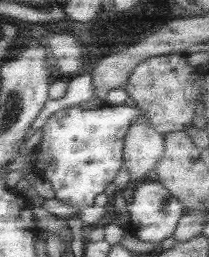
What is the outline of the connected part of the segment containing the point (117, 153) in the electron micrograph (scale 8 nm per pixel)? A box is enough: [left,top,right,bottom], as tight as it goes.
[35,105,146,211]

